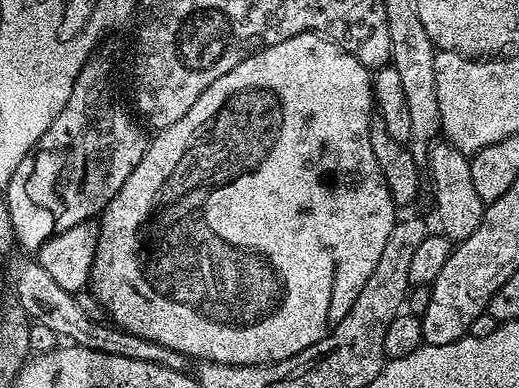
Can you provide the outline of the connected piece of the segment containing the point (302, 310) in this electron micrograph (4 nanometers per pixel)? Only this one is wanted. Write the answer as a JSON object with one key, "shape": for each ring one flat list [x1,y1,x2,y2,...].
{"shape":[[304,33,295,35,291,39,283,39,283,43,275,43,266,49,260,49,258,53,252,53,250,57,243,59,243,63,239,63,239,67,231,67,231,71,227,71,227,75,219,75,219,79,215,79,215,83,211,83,211,87,207,87,207,91,203,91,203,95,199,95,197,102,189,108,187,115,183,115,183,119,179,119,179,123,171,123,171,127,160,130,156,134,157,138,154,136,150,140,143,159,139,159,139,167,135,167,135,171,131,171,131,175,127,175,127,183,123,183,123,187,119,187,115,199,111,199,111,203,107,203,107,207,99,215,101,230,99,231,99,243,95,247,95,259,89,280,91,290,93,289,94,295,97,296,98,303,109,312,108,320,120,329,142,336,143,339,154,341,155,344,161,344,172,351,183,352,192,359,218,361,228,365,271,365,273,362,282,361,291,355,299,355,299,351,319,343,319,339,328,335,331,326,337,325,345,318,345,314,353,306,355,299,359,299,359,291,363,291,367,279,371,279,371,271,375,271,375,267,379,267,379,255,383,255,383,247,386,246,391,237,391,231,399,220,398,206,393,204,391,191,387,189,387,183,383,179,379,163,375,163,375,151,371,151,369,123,374,116,375,106,370,70,366,69,365,64,359,58,351,56,347,50,342,49,337,42,330,41,329,38,323,37,319,33]]}

